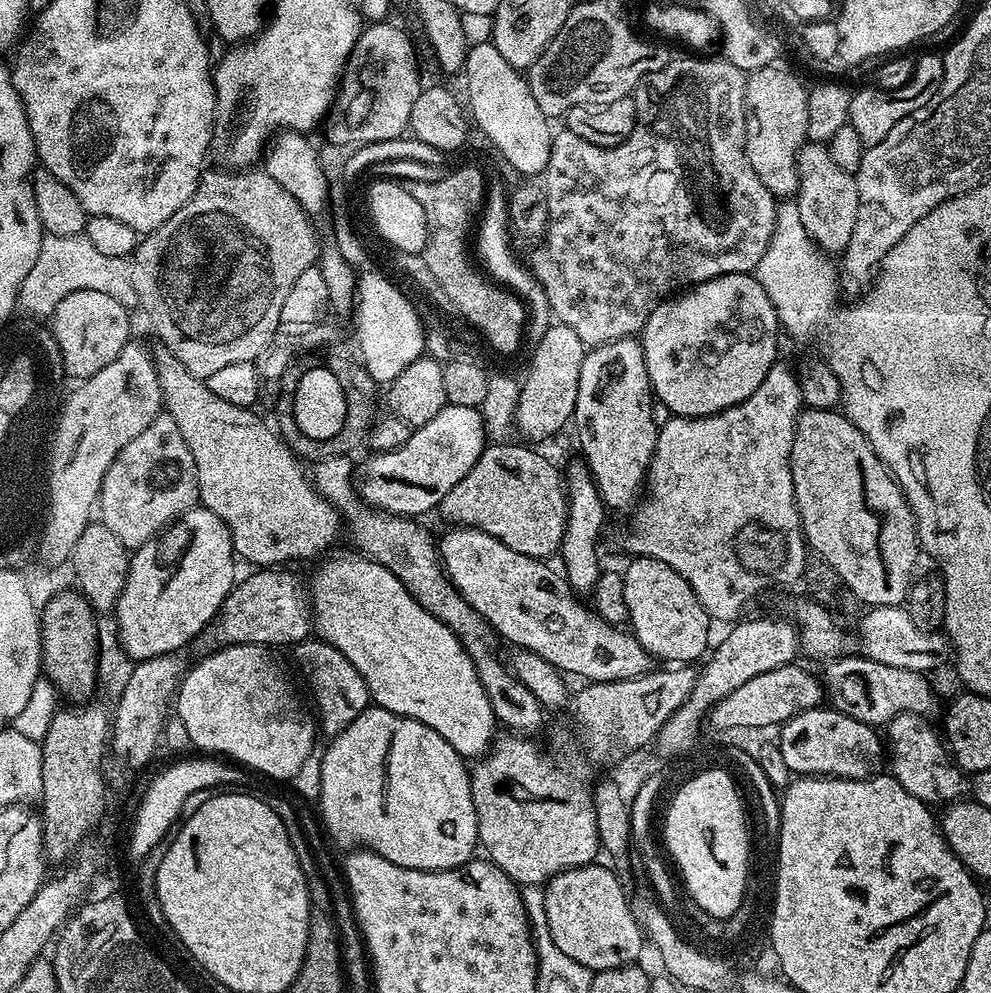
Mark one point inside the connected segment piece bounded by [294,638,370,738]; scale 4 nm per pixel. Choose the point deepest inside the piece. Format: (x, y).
(340, 693)

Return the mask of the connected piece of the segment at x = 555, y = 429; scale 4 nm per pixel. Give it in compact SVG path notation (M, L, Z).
M552 322L545 334L538 341L535 341L534 348L536 348L536 353L532 356L532 365L528 368L528 377L523 377L520 386L520 397L518 398L518 406L516 407L516 422L514 425L515 431L521 432L523 439L528 442L536 442L532 440L548 440L551 436L556 436L564 427L569 427L570 421L572 420L572 415L574 414L574 406L576 405L576 399L578 398L578 378L582 374L582 358L584 357L586 346L582 342L582 338L578 338L578 334L574 334L574 330L570 330L570 326L561 324L559 322Z

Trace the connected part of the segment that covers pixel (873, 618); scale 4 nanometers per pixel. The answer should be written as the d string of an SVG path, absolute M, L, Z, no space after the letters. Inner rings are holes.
M891 604L881 608L869 607L867 612L868 617L860 624L859 651L866 654L869 660L921 674L931 673L931 668L936 668L947 660L949 663L953 651L947 635L940 630L928 631L918 626L907 607Z

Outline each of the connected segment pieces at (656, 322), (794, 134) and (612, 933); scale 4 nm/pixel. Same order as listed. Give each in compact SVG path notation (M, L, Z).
M735 272L729 276L719 276L713 280L707 280L701 284L689 287L687 290L662 301L650 314L650 318L644 324L644 331L639 333L638 339L644 348L646 374L652 383L653 397L659 403L661 400L669 408L669 413L672 416L713 416L730 406L742 403L746 398L750 398L750 394L754 394L754 390L758 390L758 386L762 386L770 366L777 363L776 339L779 336L782 336L780 319L774 310L774 302L770 302L770 294L766 294L766 290L762 290L762 286L756 280L755 275L746 272Z
M781 66L759 68L756 72L747 73L746 98L744 113L746 114L746 154L750 158L750 166L754 166L754 174L758 174L758 182L766 186L777 198L795 197L799 190L798 166L796 156L808 140L806 130L806 102L808 88L792 72Z
M593 862L551 876L547 884L543 885L542 907L546 914L546 926L550 930L550 938L554 938L554 943L558 945L558 950L562 950L562 954L574 958L574 962L582 962L582 966L586 966L594 974L637 963L641 959L639 956L644 944L646 948L646 936L636 918L630 896L628 900L620 883L622 883L621 877L611 867L603 868L600 862Z

